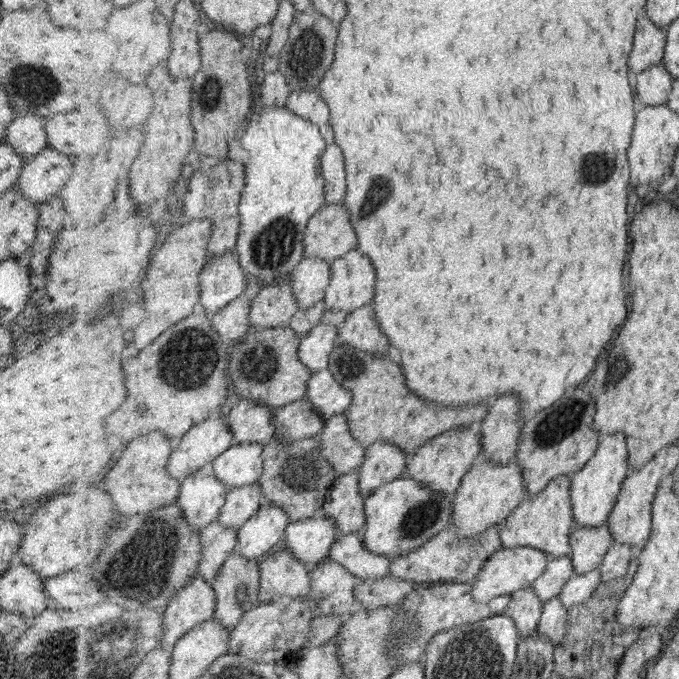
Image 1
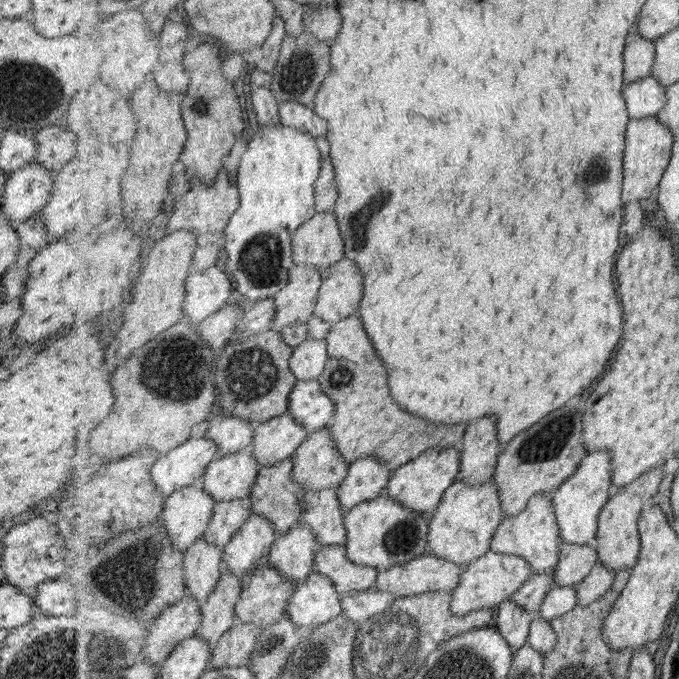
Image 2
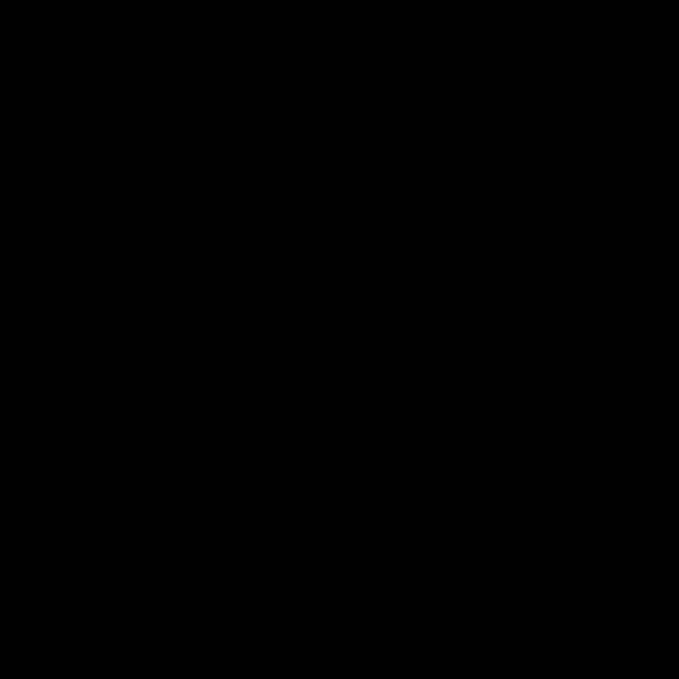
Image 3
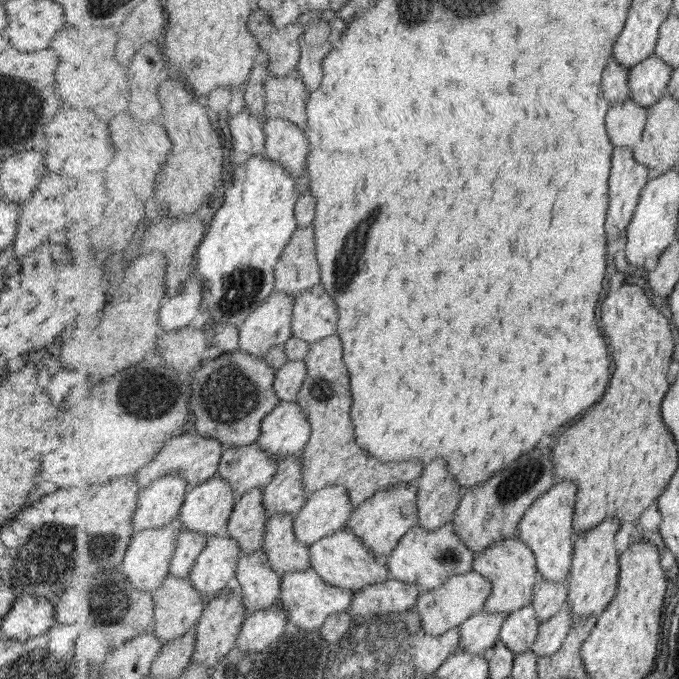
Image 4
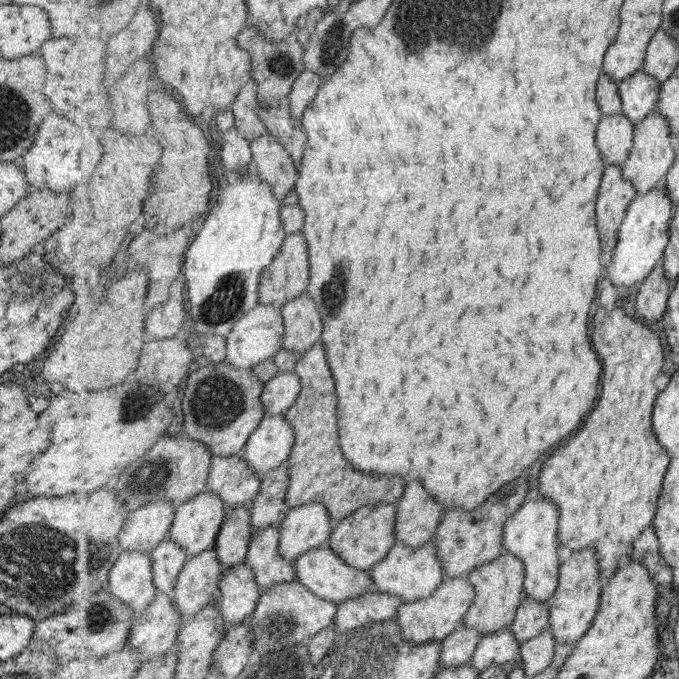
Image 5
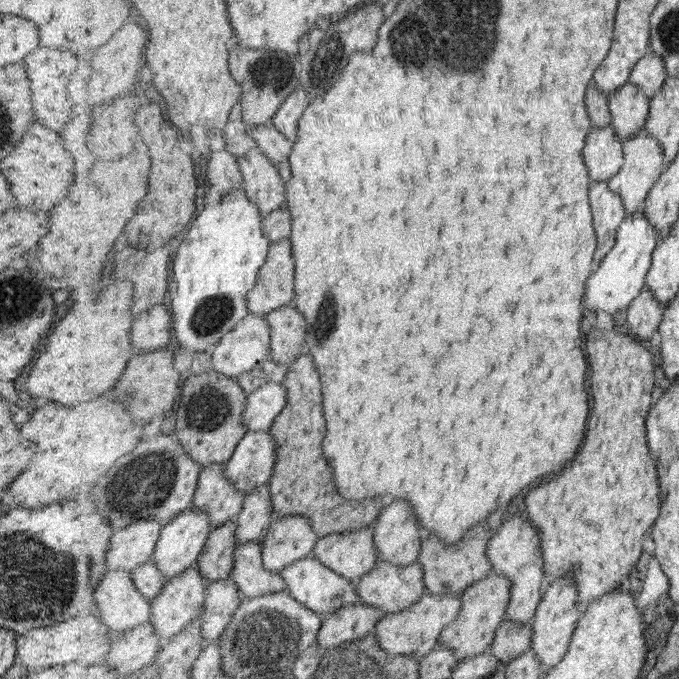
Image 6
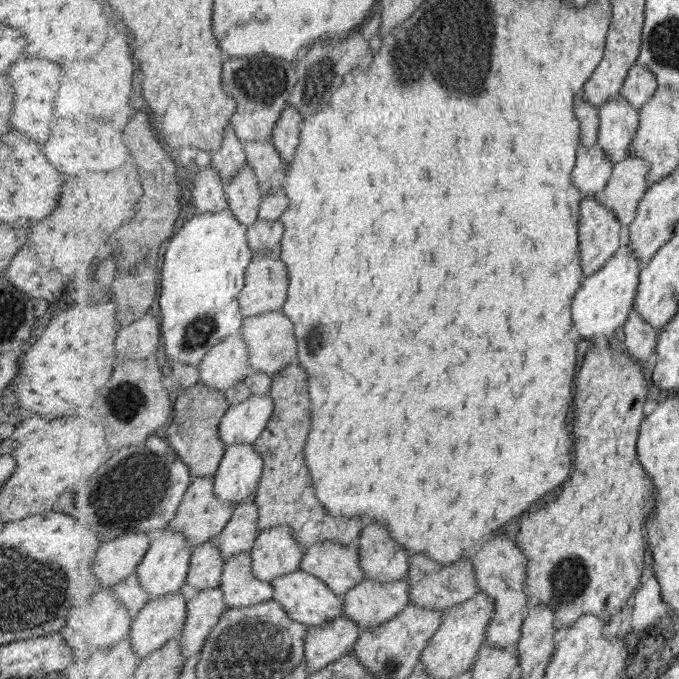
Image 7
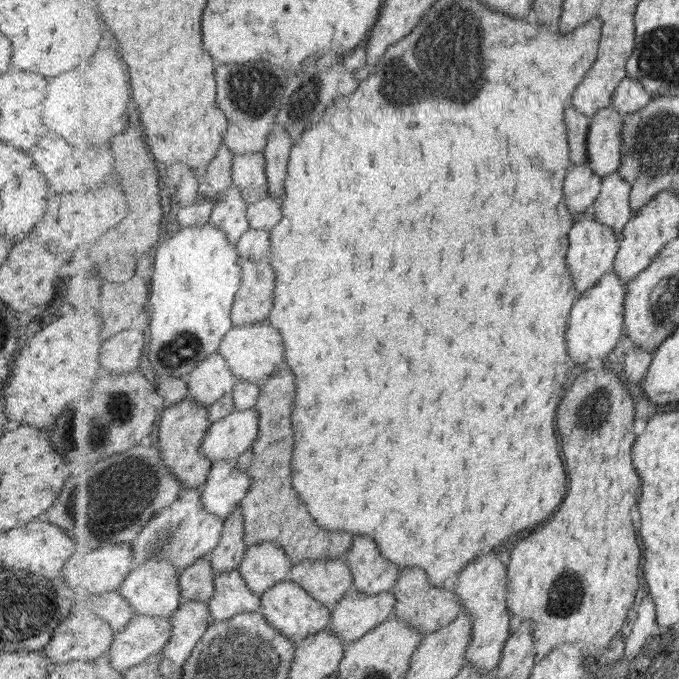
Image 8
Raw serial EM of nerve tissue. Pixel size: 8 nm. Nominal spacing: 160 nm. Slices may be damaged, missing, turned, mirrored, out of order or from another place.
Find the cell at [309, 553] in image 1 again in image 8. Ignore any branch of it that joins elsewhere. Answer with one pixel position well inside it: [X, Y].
[192, 620]

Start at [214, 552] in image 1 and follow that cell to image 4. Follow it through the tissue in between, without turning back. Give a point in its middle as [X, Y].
[179, 605]

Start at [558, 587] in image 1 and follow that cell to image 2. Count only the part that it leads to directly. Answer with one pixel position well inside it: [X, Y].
[532, 595]

